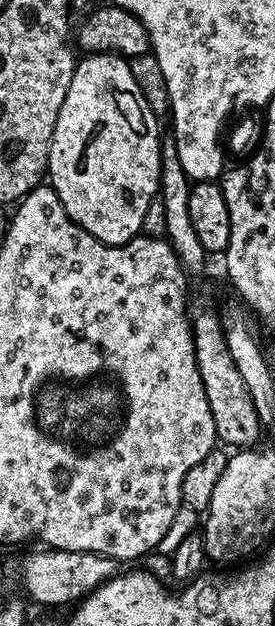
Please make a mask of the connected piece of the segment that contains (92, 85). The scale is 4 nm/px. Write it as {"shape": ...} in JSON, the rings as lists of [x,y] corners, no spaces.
{"shape":[[[88,53],[77,62],[70,89],[66,89],[66,101],[62,101],[62,109],[58,109],[46,175],[66,213],[98,241],[117,247],[141,234],[142,219],[150,211],[151,199],[160,190],[162,134],[159,125],[134,81],[129,60],[115,53]]]}

